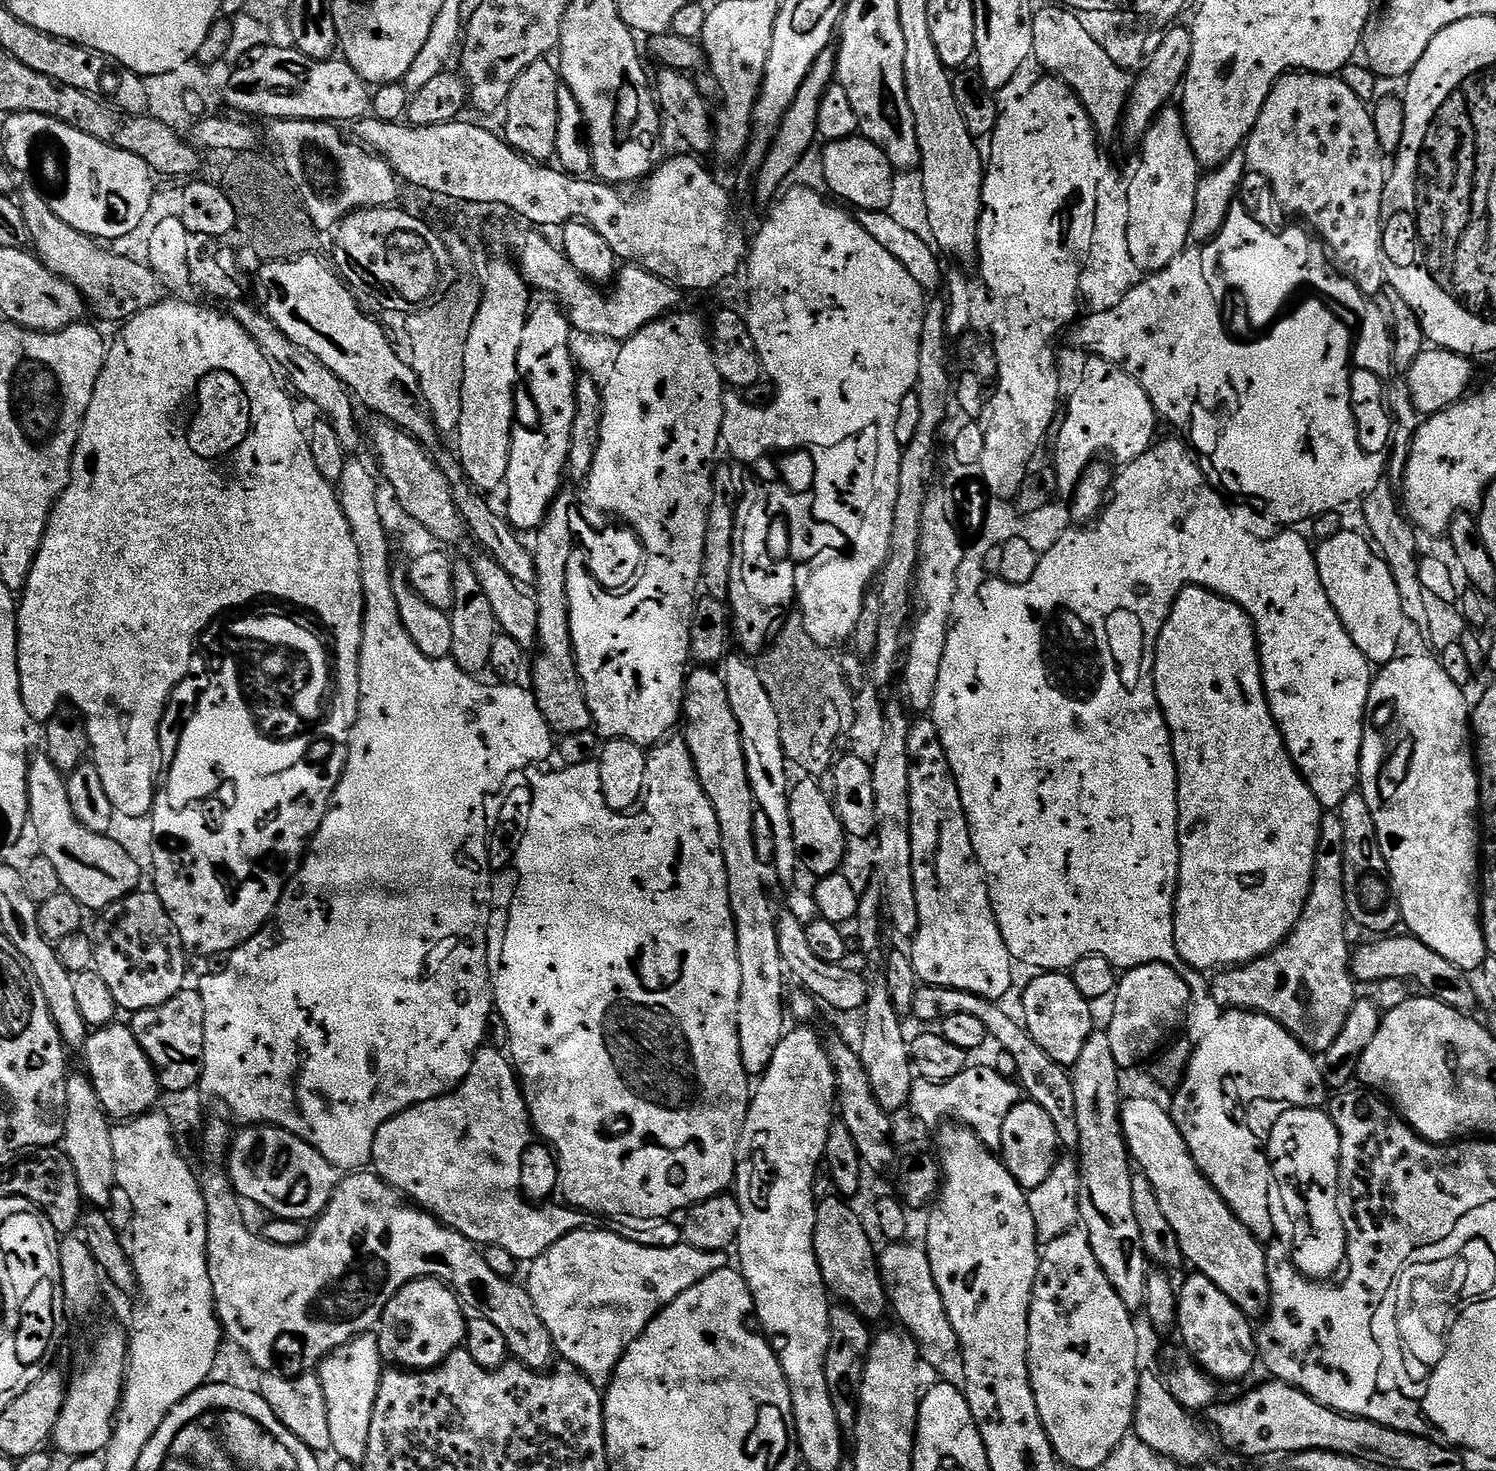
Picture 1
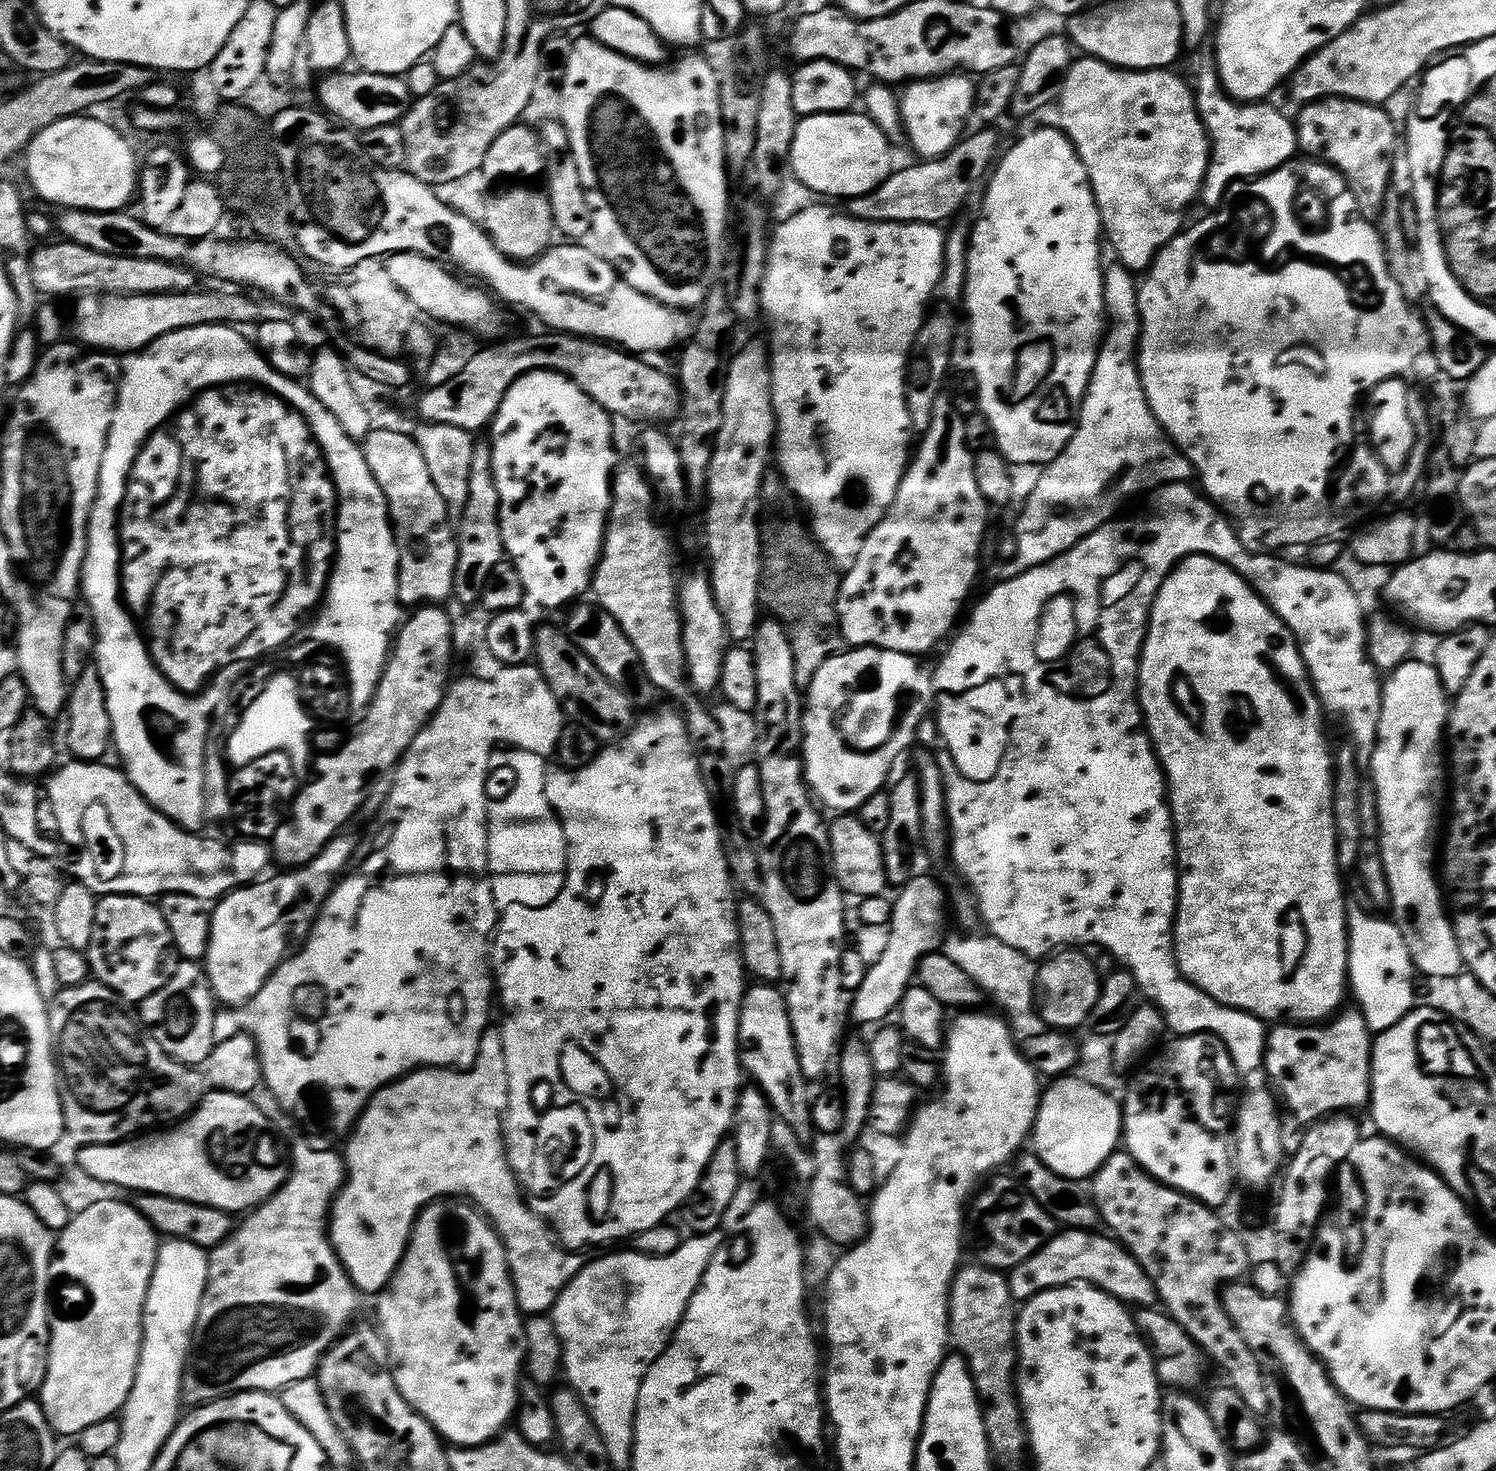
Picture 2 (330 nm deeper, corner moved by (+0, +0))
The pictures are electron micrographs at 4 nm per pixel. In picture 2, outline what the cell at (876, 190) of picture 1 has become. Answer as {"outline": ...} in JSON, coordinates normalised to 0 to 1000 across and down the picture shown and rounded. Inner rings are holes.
{"outline":[[[574,75],[539,79],[532,85],[528,104],[528,117],[535,123],[536,126],[540,127],[548,135],[551,135],[551,133],[569,135],[582,132],[582,129],[590,126],[590,124],[592,124],[592,121],[596,120],[598,116],[596,100],[597,101],[597,99],[594,92],[590,91],[590,88],[587,88],[587,86],[581,79],[576,77]]]}

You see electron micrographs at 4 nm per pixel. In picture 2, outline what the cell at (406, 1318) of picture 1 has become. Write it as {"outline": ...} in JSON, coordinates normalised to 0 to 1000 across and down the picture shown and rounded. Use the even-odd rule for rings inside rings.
{"outline":[[[297,814],[296,816],[292,816],[290,818],[287,818],[285,821],[283,821],[281,824],[281,827],[278,829],[278,832],[275,834],[275,841],[273,845],[273,849],[271,852],[269,855],[269,858],[265,862],[264,866],[262,867],[262,871],[259,872],[259,875],[256,878],[253,879],[253,884],[254,887],[252,888],[251,892],[254,894],[254,900],[253,899],[253,905],[257,909],[257,913],[259,915],[259,924],[261,925],[261,929],[262,931],[262,936],[263,939],[266,942],[266,945],[269,948],[269,950],[271,950],[271,953],[273,956],[280,961],[283,965],[284,965],[292,975],[295,976],[300,982],[305,984],[319,984],[323,982],[328,981],[328,979],[332,978],[335,976],[343,967],[345,962],[345,956],[346,956],[346,945],[348,944],[348,939],[351,935],[352,931],[350,929],[350,918],[352,918],[352,907],[350,906],[350,898],[352,897],[350,892],[348,892],[346,885],[345,884],[345,878],[342,874],[342,867],[341,866],[341,857],[340,856],[340,851],[337,848],[337,844],[332,838],[331,834],[328,833],[328,830],[320,821],[316,820],[315,818],[311,817],[307,814]]]}

